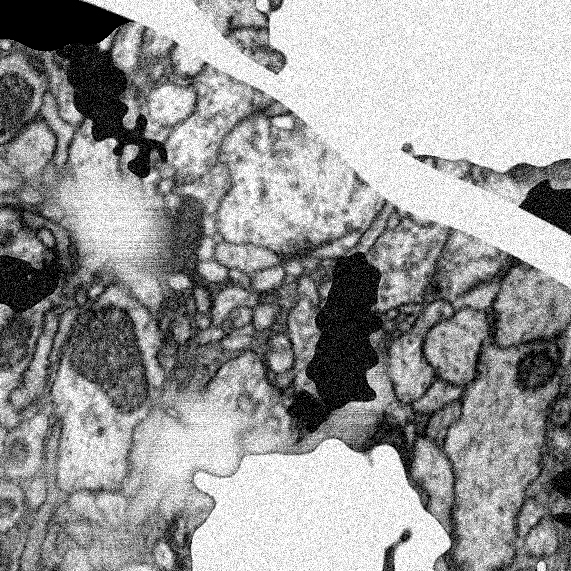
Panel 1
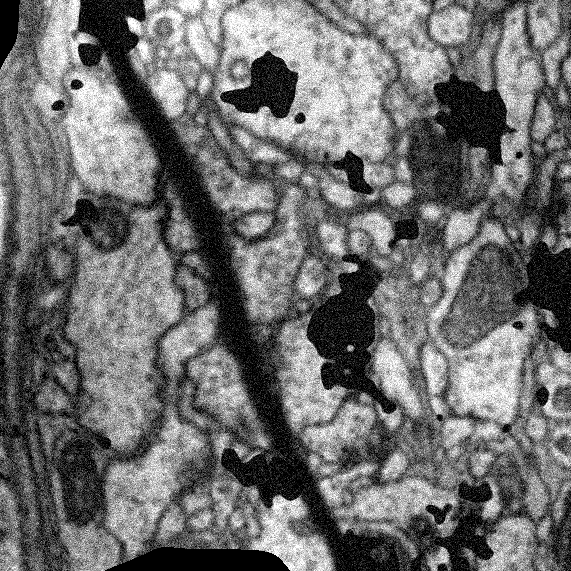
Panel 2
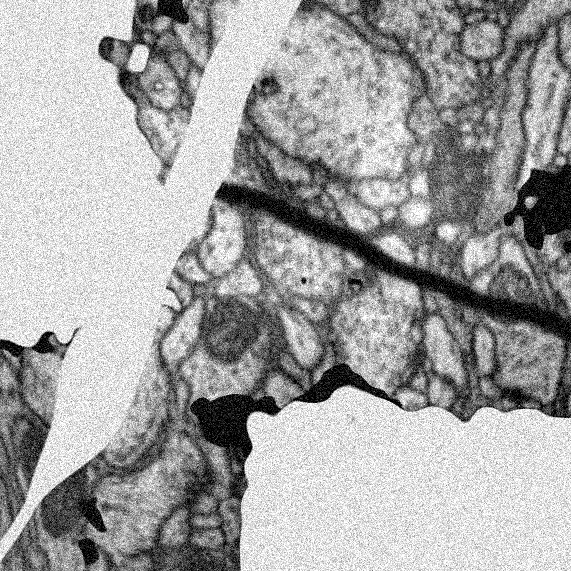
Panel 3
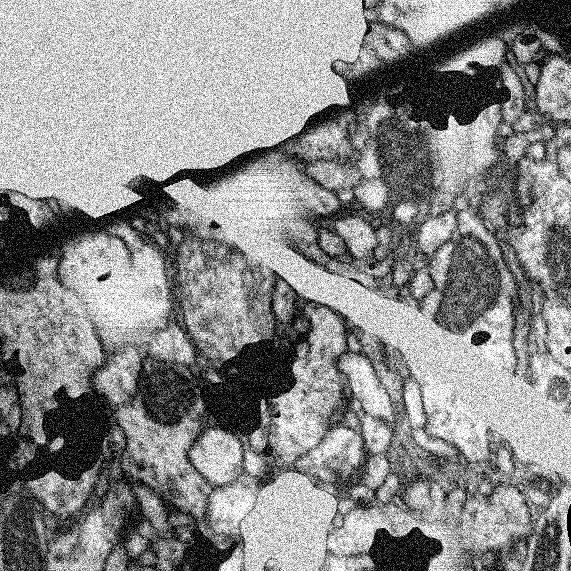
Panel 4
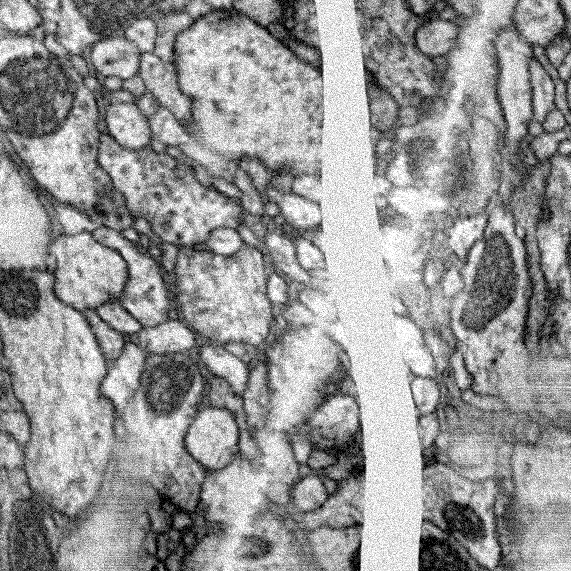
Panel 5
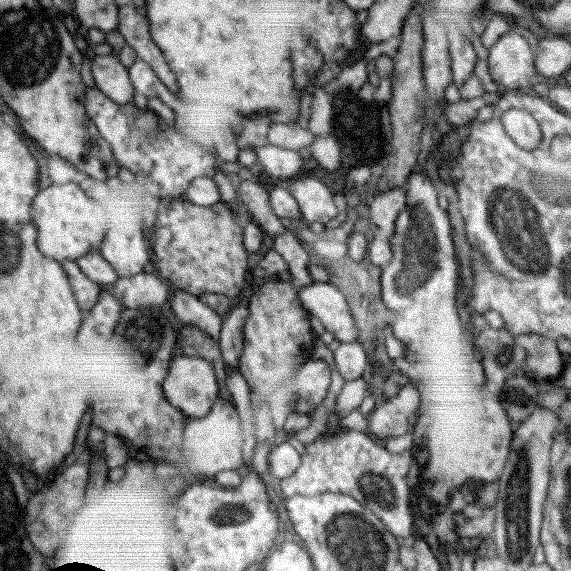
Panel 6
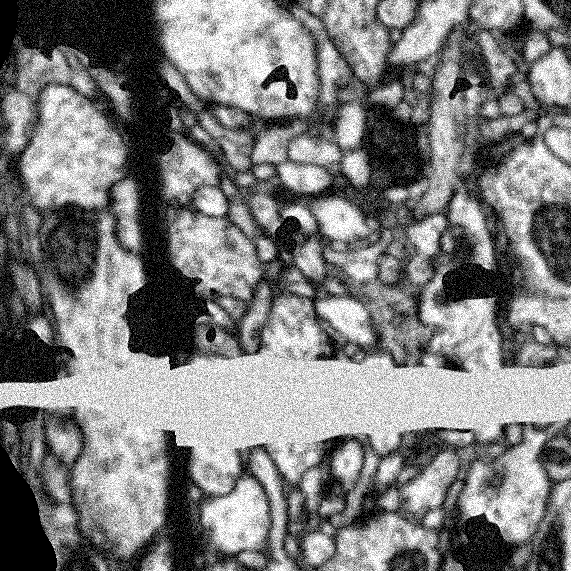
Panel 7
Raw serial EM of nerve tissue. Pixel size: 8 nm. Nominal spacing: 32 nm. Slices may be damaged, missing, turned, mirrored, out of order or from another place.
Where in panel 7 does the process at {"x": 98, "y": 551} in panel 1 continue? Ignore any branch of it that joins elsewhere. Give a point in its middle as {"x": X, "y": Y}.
{"x": 378, "y": 546}

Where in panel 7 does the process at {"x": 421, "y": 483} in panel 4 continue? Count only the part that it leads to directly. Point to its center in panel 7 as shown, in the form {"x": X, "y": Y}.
{"x": 428, "y": 491}

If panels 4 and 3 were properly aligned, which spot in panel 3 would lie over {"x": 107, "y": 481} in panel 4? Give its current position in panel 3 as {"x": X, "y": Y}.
{"x": 170, "y": 436}

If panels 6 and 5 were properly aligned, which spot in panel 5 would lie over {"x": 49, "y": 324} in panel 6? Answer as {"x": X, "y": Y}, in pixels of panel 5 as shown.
{"x": 74, "y": 372}

